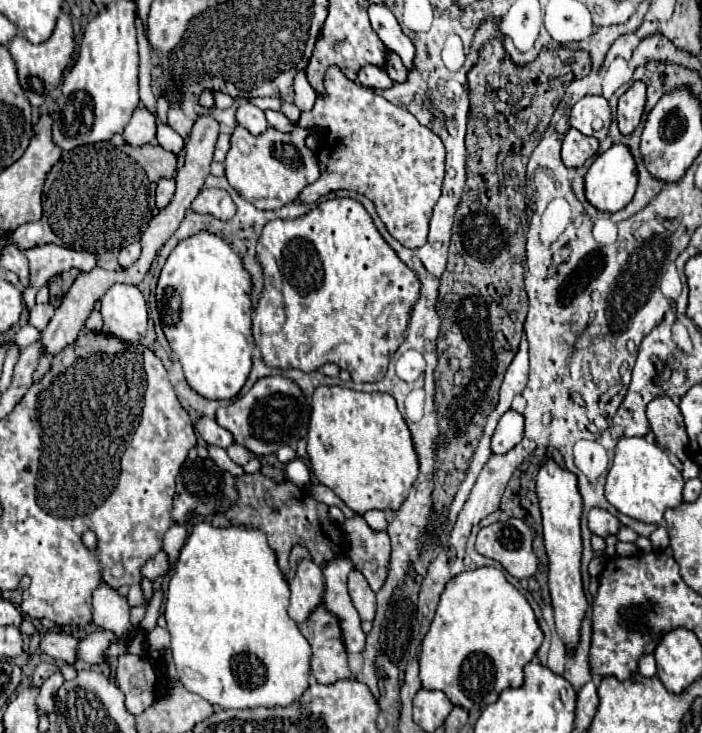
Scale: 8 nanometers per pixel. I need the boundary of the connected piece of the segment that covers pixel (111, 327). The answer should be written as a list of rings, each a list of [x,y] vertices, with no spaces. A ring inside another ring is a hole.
[[[114,284],[102,296],[100,314],[104,330],[124,344],[138,344],[146,336],[148,310],[142,292],[136,286]]]

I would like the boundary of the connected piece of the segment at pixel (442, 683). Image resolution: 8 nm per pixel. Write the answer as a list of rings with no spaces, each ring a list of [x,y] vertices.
[[[482,566],[476,570],[466,570],[454,580],[450,580],[440,596],[436,614],[432,618],[430,630],[422,640],[420,652],[420,680],[426,690],[440,690],[446,698],[464,710],[474,706],[484,708],[498,700],[500,692],[506,688],[518,688],[524,684],[522,668],[536,656],[542,644],[542,630],[536,616],[526,602],[526,598],[506,580],[504,572],[496,566]]]

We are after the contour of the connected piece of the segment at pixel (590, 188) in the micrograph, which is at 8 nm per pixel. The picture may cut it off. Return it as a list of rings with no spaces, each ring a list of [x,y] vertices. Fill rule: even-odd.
[[[616,144],[612,148],[608,148],[604,154],[600,154],[588,168],[588,172],[584,176],[586,200],[600,212],[608,212],[608,214],[618,212],[632,200],[632,196],[636,192],[636,182],[638,182],[638,172],[636,172],[636,164],[632,160],[630,150],[622,144]]]

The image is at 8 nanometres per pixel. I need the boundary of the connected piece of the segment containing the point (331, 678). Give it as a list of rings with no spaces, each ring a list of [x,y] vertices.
[[[320,604],[298,628],[312,646],[310,670],[320,684],[334,684],[352,676],[346,662],[346,650],[340,640],[338,620],[324,608],[324,604]]]

